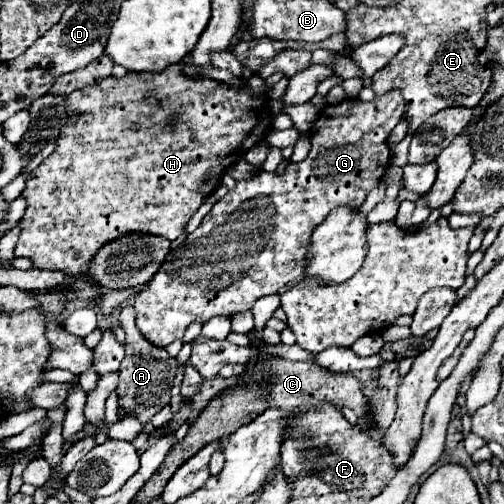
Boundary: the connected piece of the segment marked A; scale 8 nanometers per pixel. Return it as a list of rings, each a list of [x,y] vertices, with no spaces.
[[[121,306],[119,308],[119,324],[127,334],[125,340],[125,358],[119,368],[119,406],[125,414],[137,414],[145,424],[151,422],[151,416],[165,404],[169,404],[171,398],[171,386],[173,376],[179,368],[175,358],[171,358],[165,348],[151,346],[137,330],[135,326],[135,308],[133,306]]]

